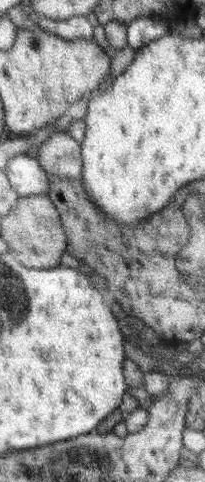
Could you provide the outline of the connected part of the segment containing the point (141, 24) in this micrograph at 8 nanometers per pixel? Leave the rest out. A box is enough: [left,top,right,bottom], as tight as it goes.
[127,16,168,49]

